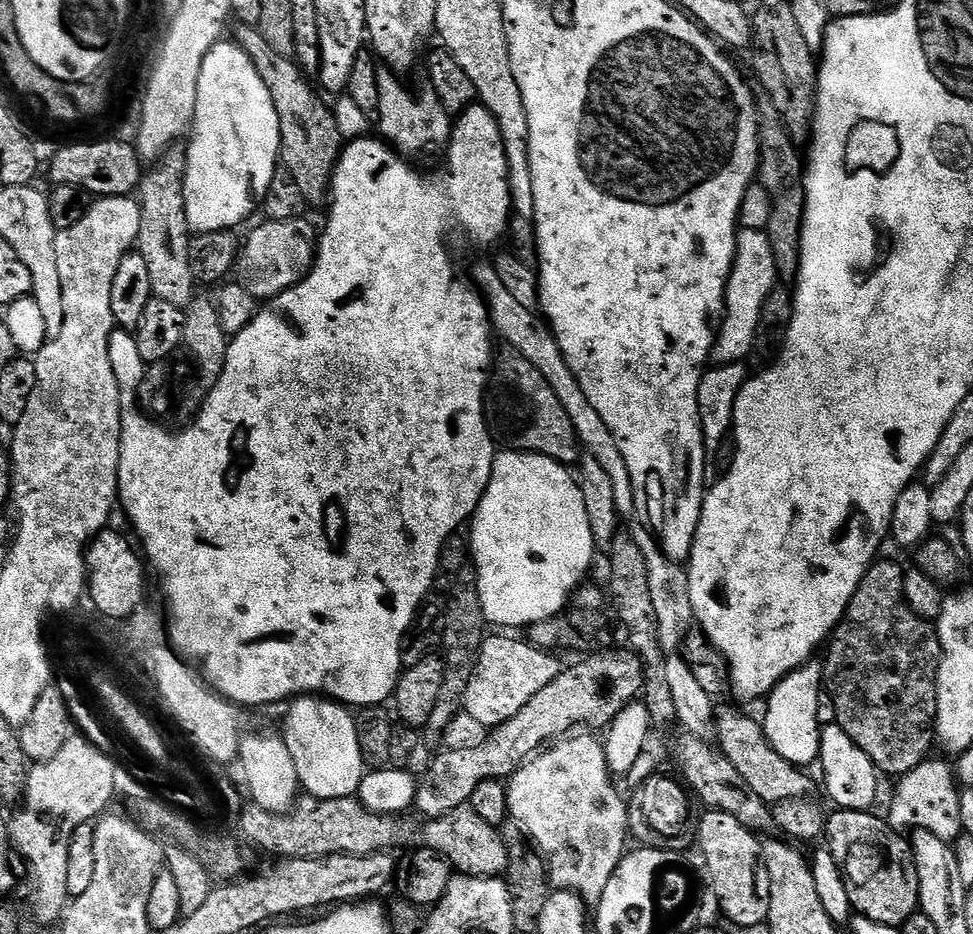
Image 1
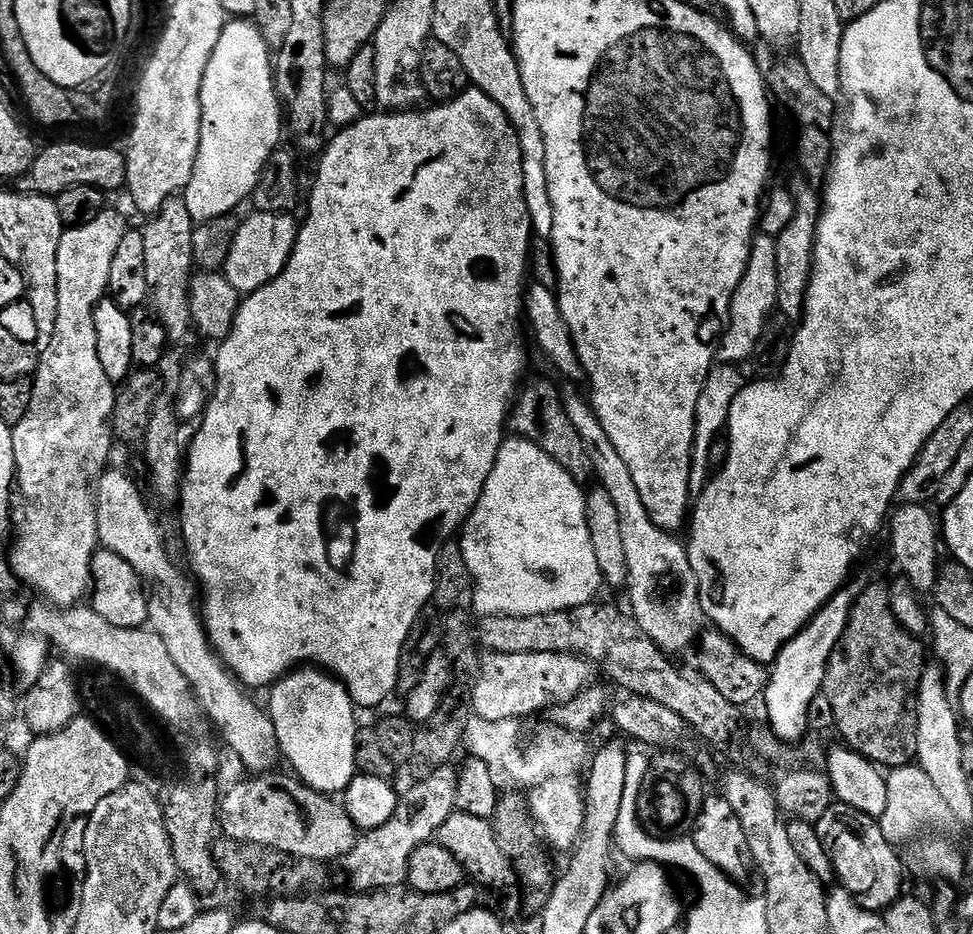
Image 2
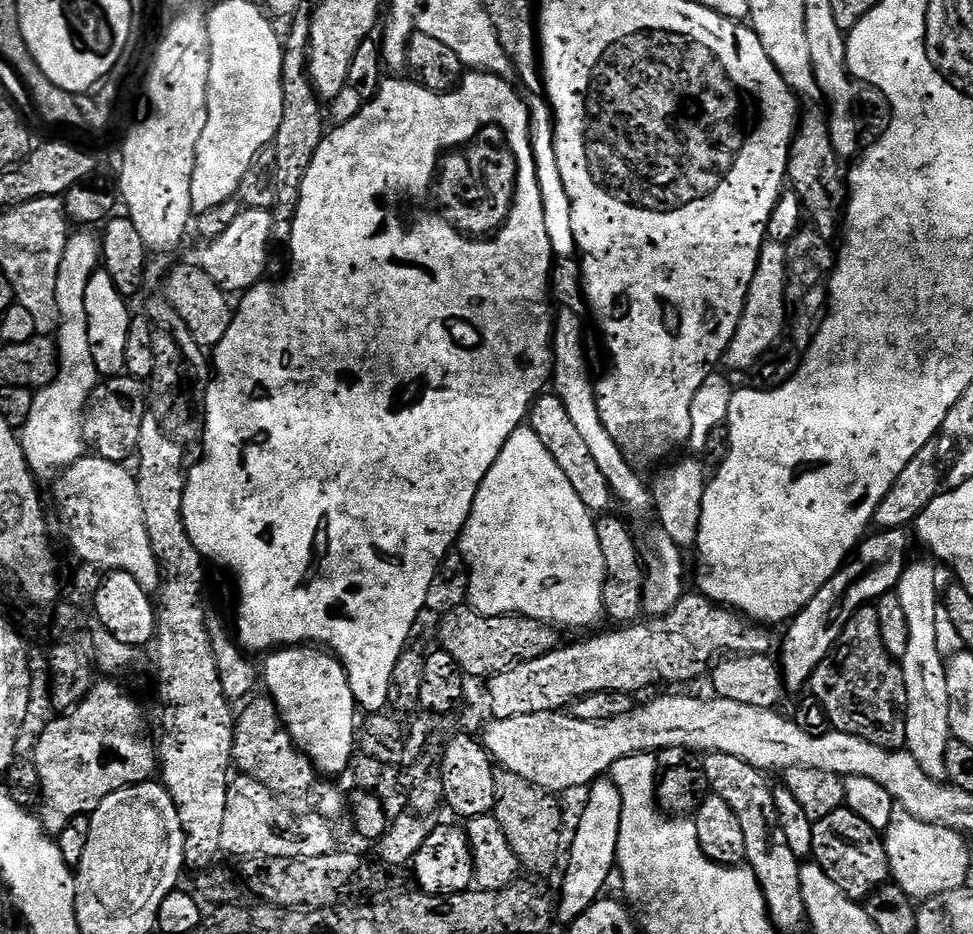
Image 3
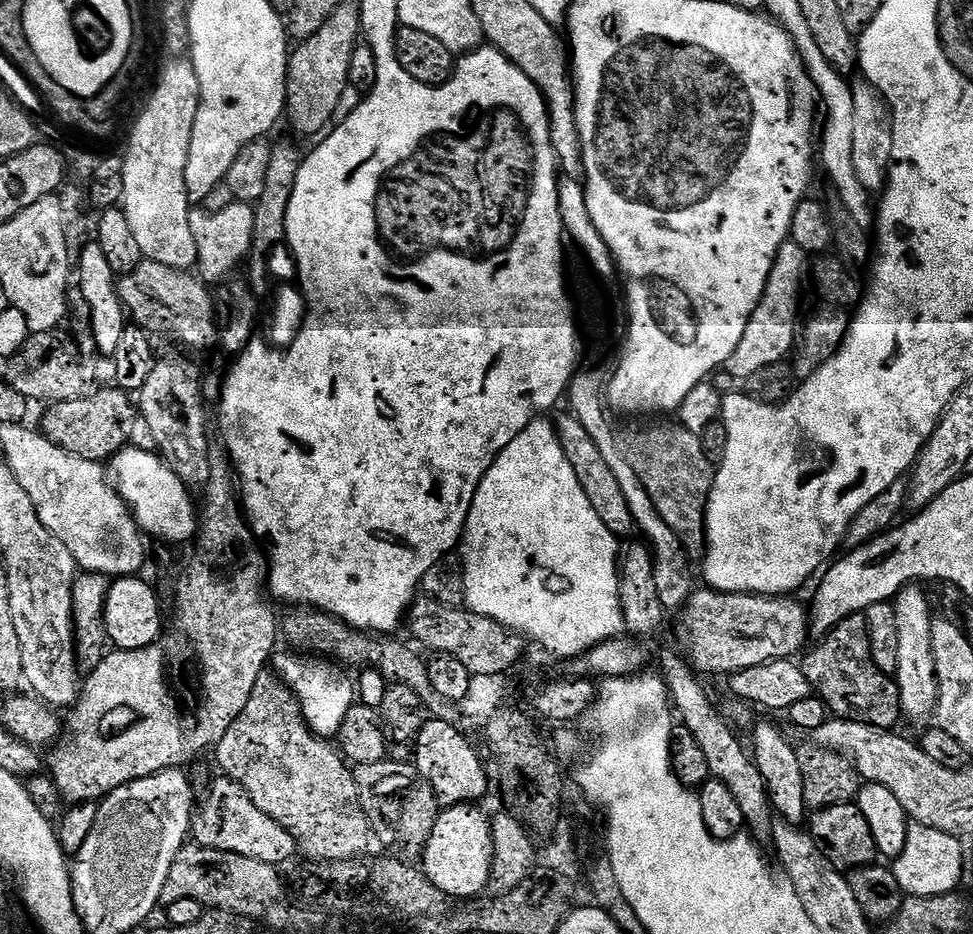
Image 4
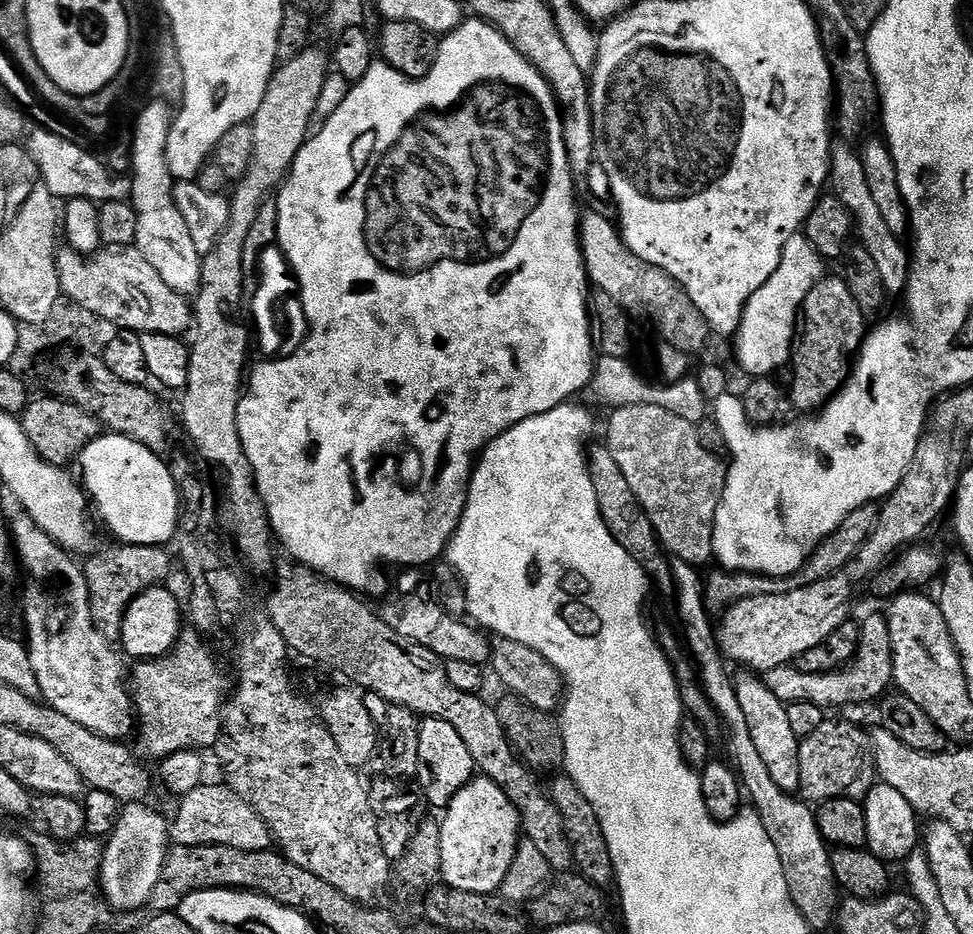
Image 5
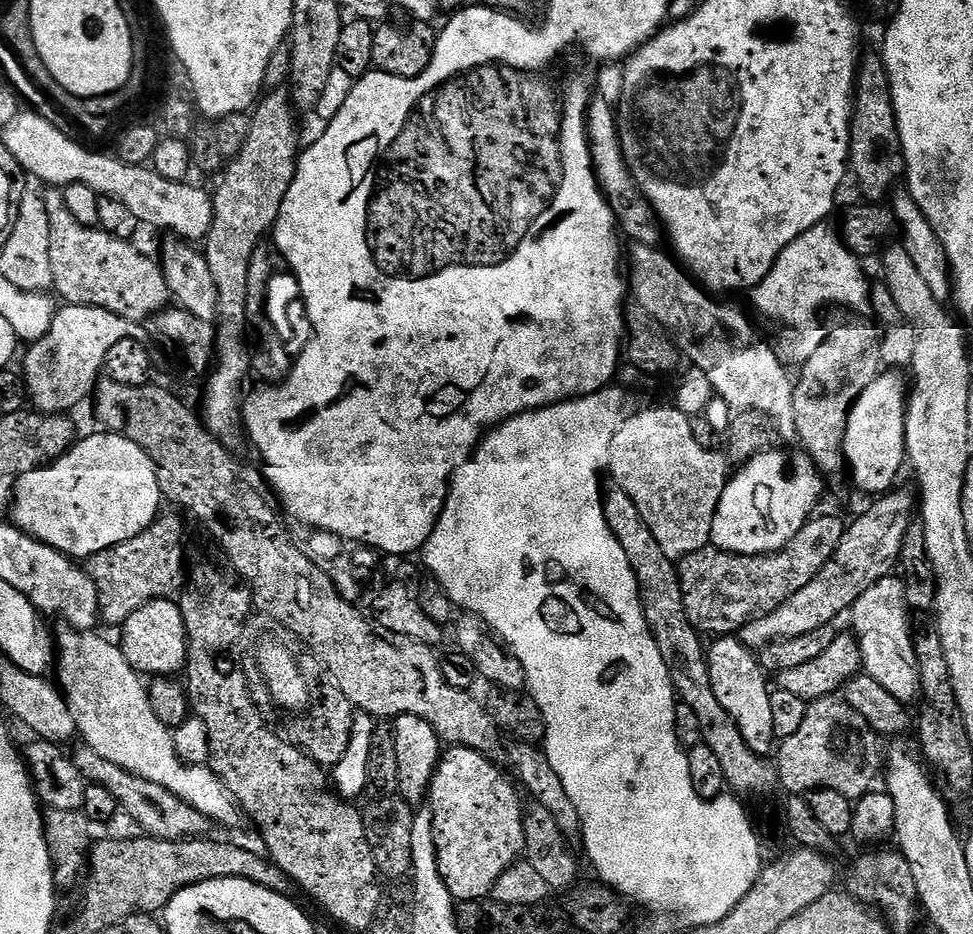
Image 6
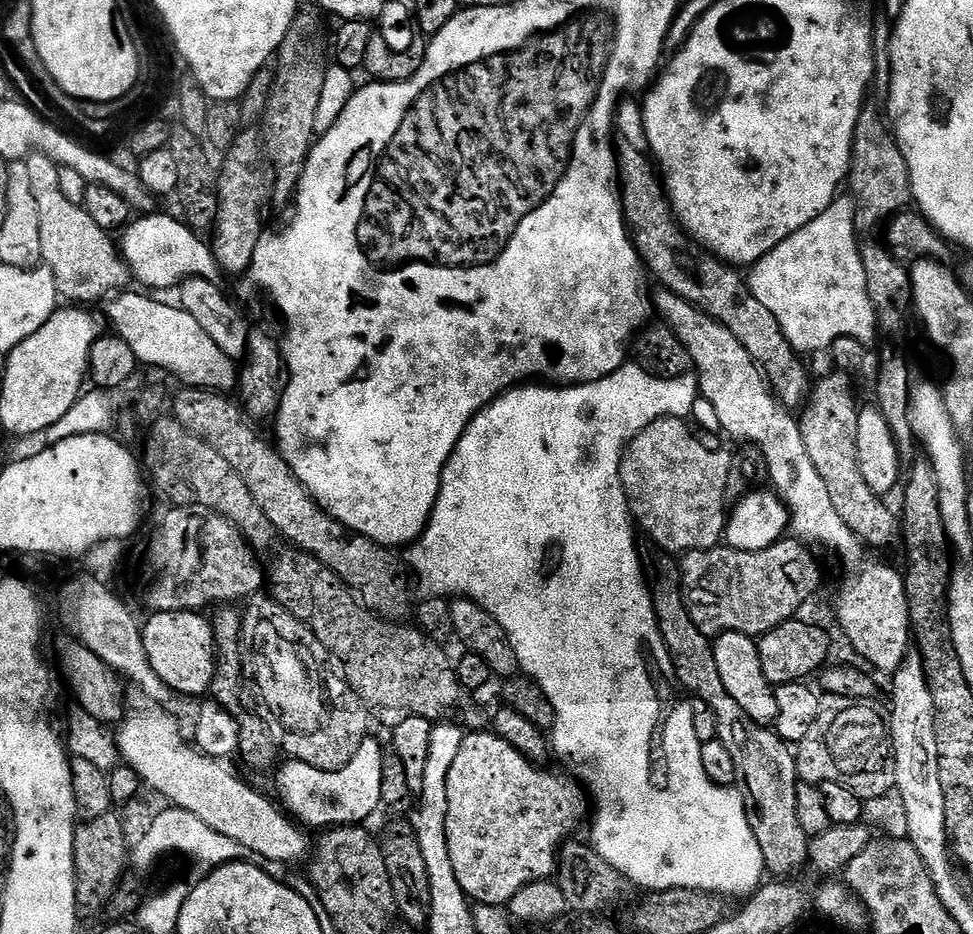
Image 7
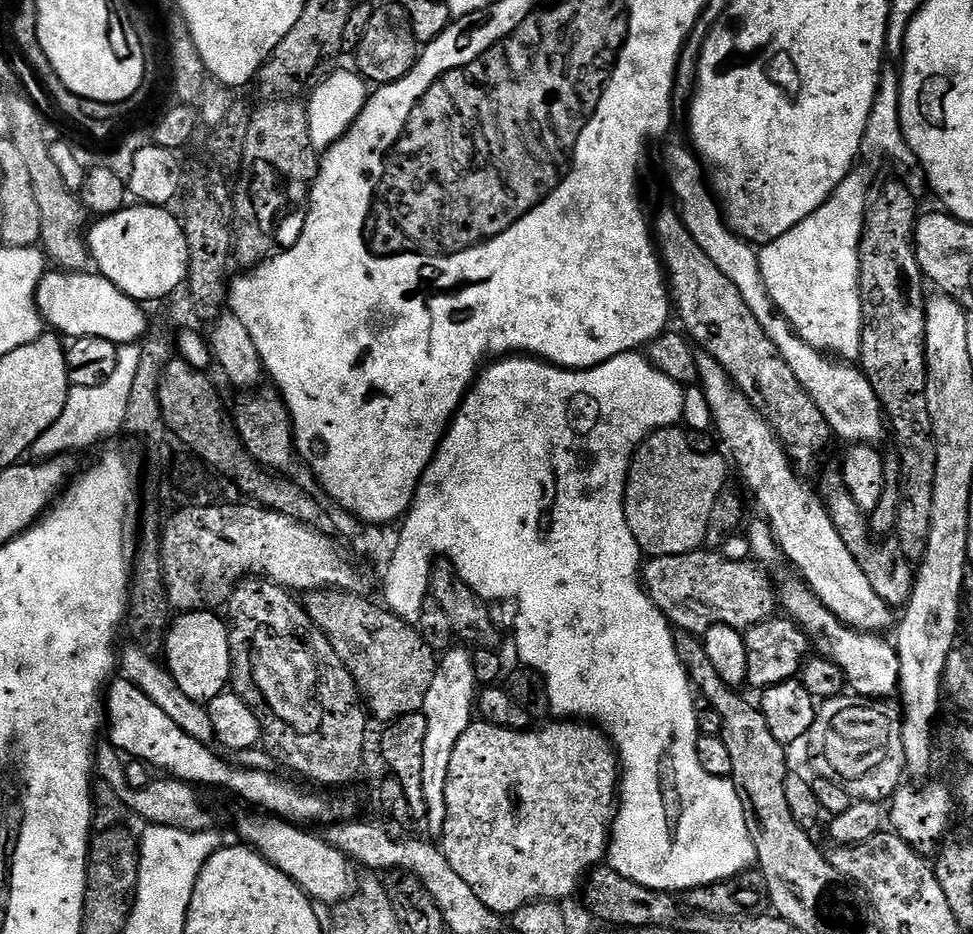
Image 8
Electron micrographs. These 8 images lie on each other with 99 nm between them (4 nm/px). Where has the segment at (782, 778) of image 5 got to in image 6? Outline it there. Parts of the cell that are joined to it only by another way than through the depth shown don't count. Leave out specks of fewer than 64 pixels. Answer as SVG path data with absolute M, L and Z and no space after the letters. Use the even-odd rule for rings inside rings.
M735 635L721 636L713 639L708 648L708 669L718 700L722 702L722 706L730 714L732 721L738 725L748 745L759 756L771 757L778 744L772 701L774 688L773 685L768 685L769 673L758 659L757 653L747 648L743 639Z

